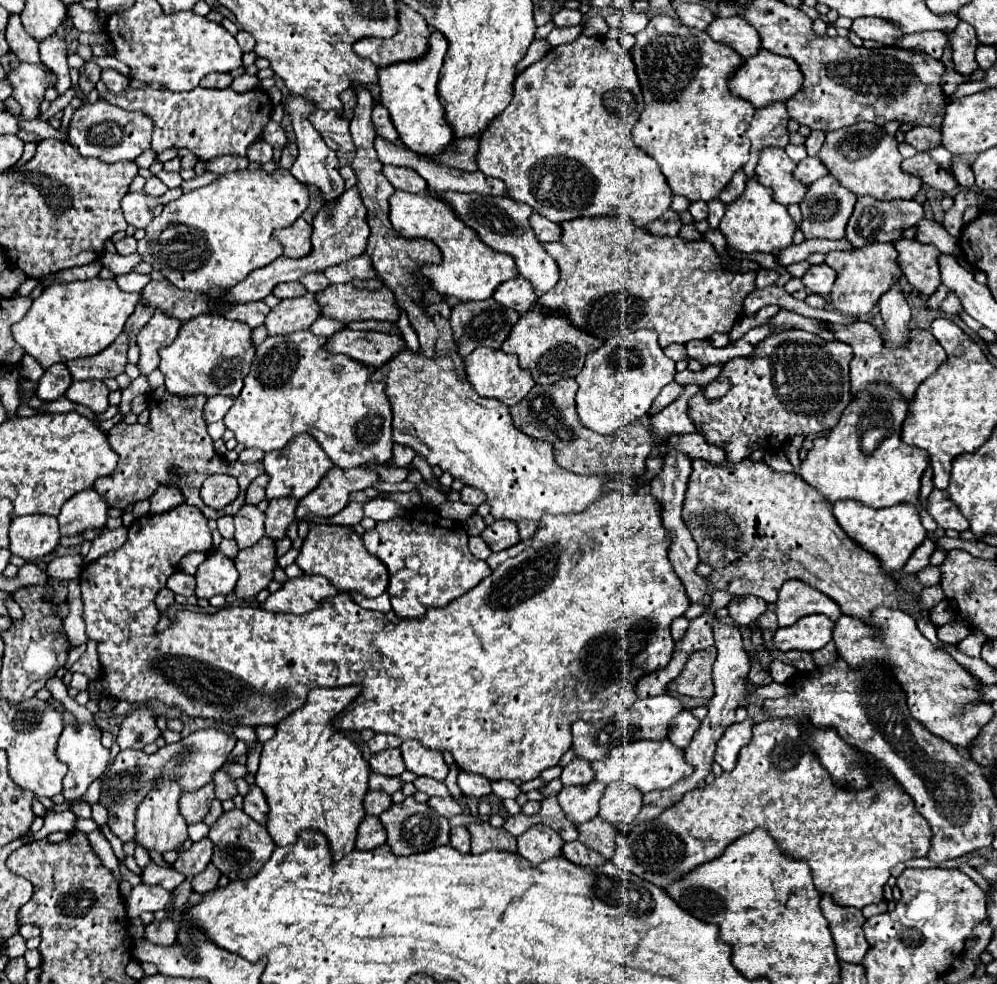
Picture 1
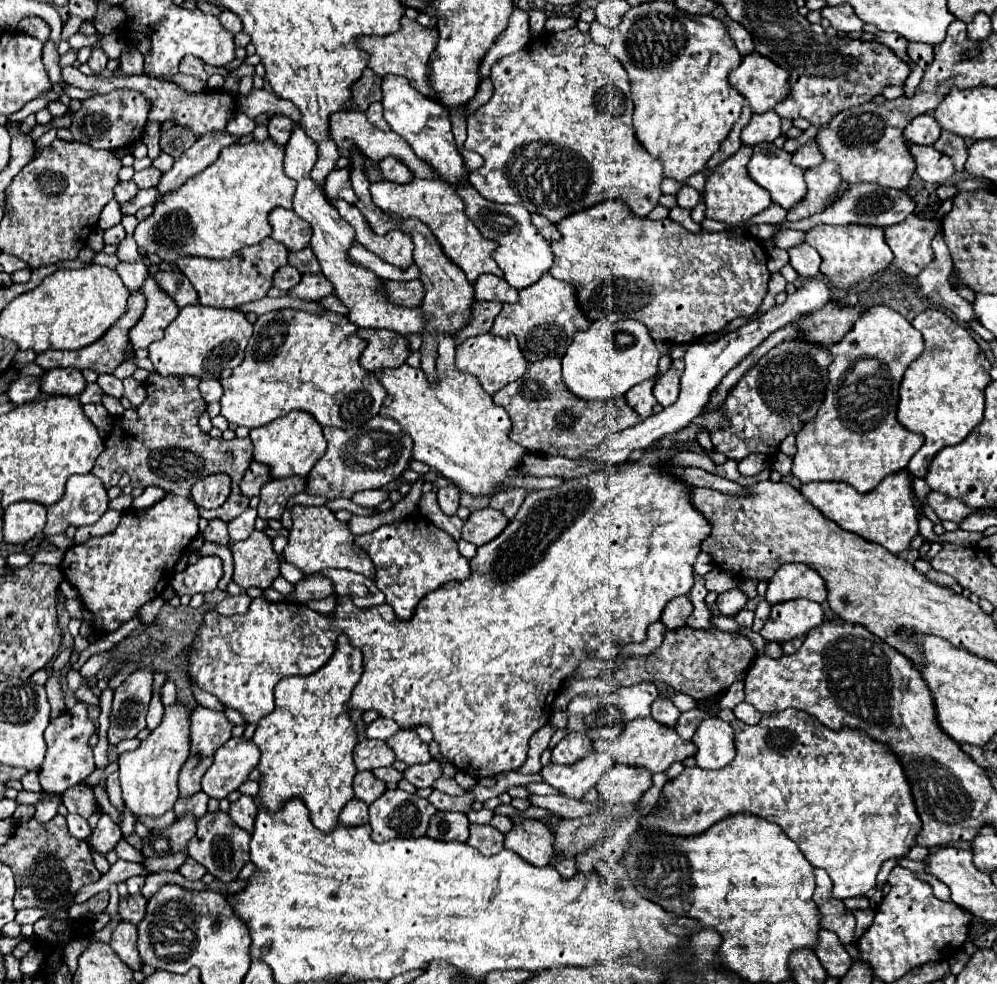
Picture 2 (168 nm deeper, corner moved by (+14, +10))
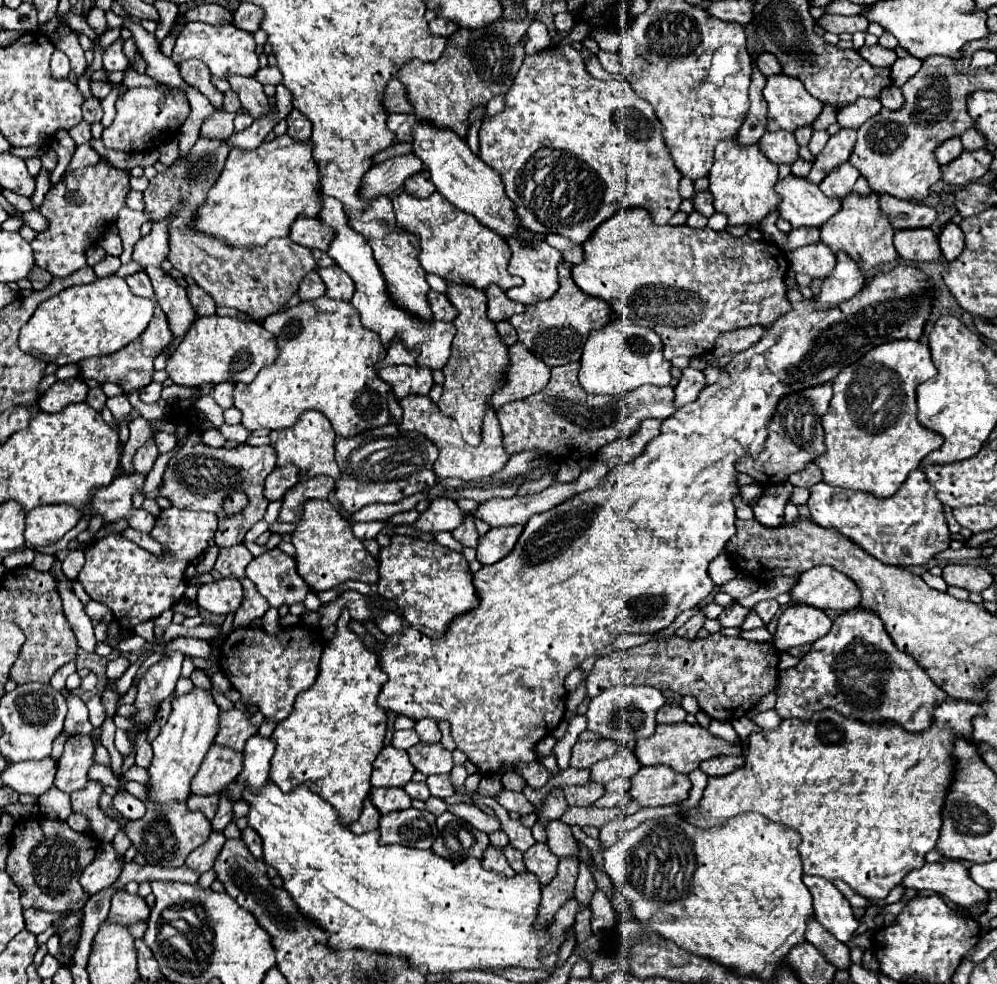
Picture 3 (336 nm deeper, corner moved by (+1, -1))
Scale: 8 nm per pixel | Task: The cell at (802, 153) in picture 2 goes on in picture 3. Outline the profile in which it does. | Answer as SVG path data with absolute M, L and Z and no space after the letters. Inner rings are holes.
M839 130L835 136L829 138L827 146L821 150L821 154L815 156L811 174L807 176L811 182L819 184L833 168L837 168L839 164L847 162L853 146L857 140L857 132L855 130Z

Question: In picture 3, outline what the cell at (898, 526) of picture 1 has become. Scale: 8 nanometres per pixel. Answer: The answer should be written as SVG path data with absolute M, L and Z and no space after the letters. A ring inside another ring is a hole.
M913 470L901 484L899 492L889 498L875 498L869 492L851 492L819 482L811 486L807 506L815 524L839 530L883 564L927 564L937 552L947 550L951 542L951 534L943 516L943 504L921 470Z

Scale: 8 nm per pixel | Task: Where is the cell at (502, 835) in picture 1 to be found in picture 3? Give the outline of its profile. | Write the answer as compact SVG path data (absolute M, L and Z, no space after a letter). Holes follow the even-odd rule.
M489 844L489 848L483 854L483 868L491 870L491 872L497 872L497 874L503 874L503 876L513 876L515 874L513 868L507 862L503 850L495 848L493 844Z

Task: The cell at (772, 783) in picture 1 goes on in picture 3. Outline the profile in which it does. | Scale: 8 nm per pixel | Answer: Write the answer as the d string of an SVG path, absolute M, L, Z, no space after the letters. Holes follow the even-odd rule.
M947 700L947 702L941 702L939 708L935 710L933 714L933 726L925 732L919 732L919 734L911 734L907 730L901 730L897 724L887 724L887 726L867 726L859 720L851 720L851 718L845 718L841 716L839 712L835 710L823 710L823 712L817 712L809 724L801 722L799 718L787 718L781 722L781 726L773 732L753 732L747 740L747 762L741 770L735 770L727 776L719 776L719 778L709 778L707 782L707 788L703 792L703 798L701 802L695 806L695 808L687 808L683 812L683 818L689 822L689 824L699 824L701 828L709 830L713 828L715 824L723 826L731 816L739 816L741 812L759 812L763 814L765 818L769 818L771 822L779 822L779 824L785 824L787 828L793 828L799 832L801 836L801 844L799 844L799 852L801 852L801 858L803 858L803 872L805 874L813 874L813 876L823 876L831 882L835 880L843 880L851 886L853 892L861 894L863 898L867 900L885 900L887 894L903 882L903 878L911 872L911 870L917 870L923 866L925 862L925 854L929 850L935 848L935 842L939 838L939 828L941 828L941 808L943 808L943 798L947 794L947 786L951 784L951 776L953 776L953 738L957 734L965 736L967 740L971 740L971 718L977 716L981 712L979 704L975 702L963 702L963 700Z

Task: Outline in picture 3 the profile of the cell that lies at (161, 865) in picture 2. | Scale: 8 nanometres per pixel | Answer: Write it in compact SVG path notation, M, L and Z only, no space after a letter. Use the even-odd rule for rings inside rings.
M211 832L209 840L207 840L203 846L199 846L197 850L193 850L193 852L187 856L185 866L191 868L191 870L197 872L197 874L203 874L203 872L211 870L215 856L217 856L219 850L223 848L223 842L225 842L223 832Z

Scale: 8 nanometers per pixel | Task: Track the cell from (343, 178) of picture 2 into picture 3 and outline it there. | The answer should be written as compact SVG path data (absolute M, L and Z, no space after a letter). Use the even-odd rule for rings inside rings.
M413 154L407 156L395 156L385 160L383 164L373 166L361 180L361 188L359 194L363 196L363 200L371 202L377 196L389 196L393 194L397 188L403 186L403 182L413 176L415 172L419 172L423 168L421 160Z

